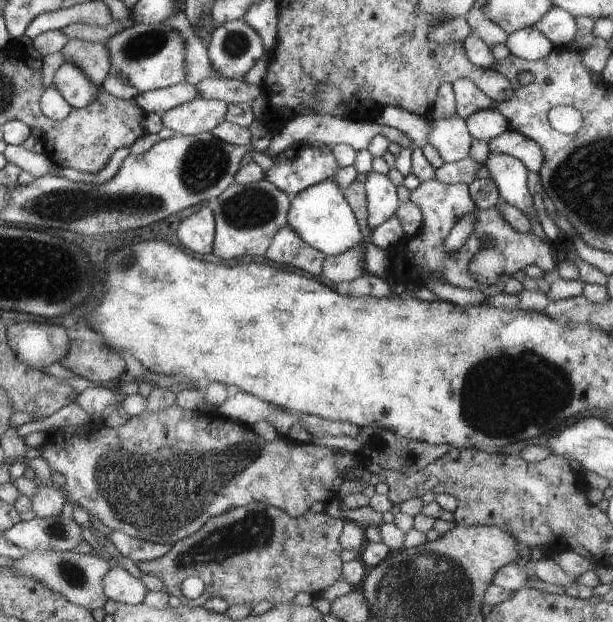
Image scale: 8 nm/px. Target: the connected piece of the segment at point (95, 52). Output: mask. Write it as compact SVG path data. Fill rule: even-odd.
M69 39L59 51L62 63L74 63L78 69L82 69L82 75L86 75L96 87L100 87L106 79L110 67L106 43Z

